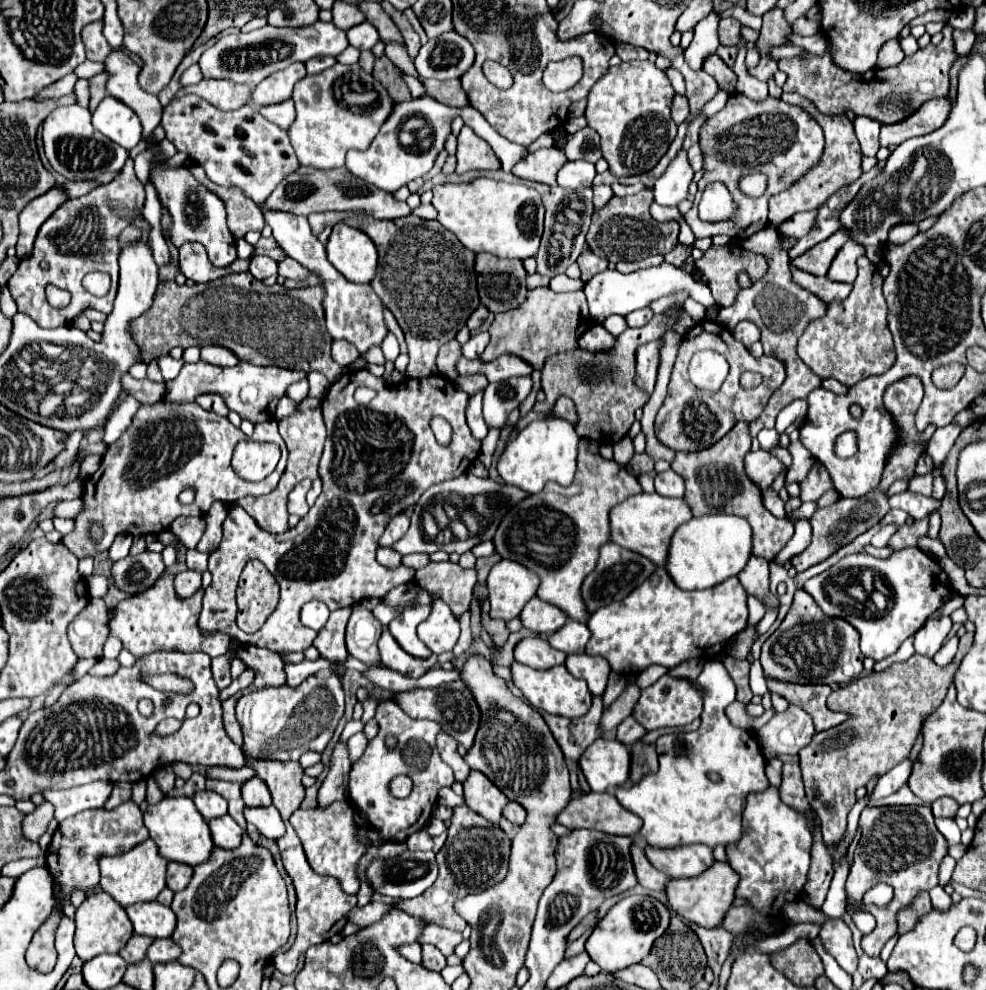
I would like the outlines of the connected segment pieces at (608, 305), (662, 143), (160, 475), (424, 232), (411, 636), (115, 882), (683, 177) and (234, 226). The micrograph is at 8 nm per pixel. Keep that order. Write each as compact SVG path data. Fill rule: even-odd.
M662 263L658 267L648 267L648 269L640 269L634 273L620 273L616 269L606 269L602 273L596 273L590 281L586 281L584 285L584 293L588 299L588 307L590 307L590 315L594 317L596 323L602 323L608 315L628 315L636 309L644 309L648 307L654 299L660 299L664 295L672 295L684 291L688 297L700 301L704 307L716 307L716 303L712 301L710 289L704 281L700 281L694 273L684 271L682 267L676 267L672 263Z
M630 61L610 67L596 81L588 95L586 121L602 137L602 153L616 177L648 173L666 155L676 137L676 123L670 117L674 89L660 69L650 61Z
M196 403L178 405L142 405L134 415L132 425L124 435L110 445L102 457L100 469L86 481L84 487L84 511L76 517L76 529L62 537L62 543L76 557L94 557L100 551L108 551L114 537L120 533L130 535L158 535L180 515L204 517L214 501L236 501L246 496L259 496L276 489L288 463L288 449L278 433L278 423L258 423L252 437L246 437L240 427L234 427L228 417L220 417L202 409ZM242 439L274 441L282 447L278 467L258 483L244 481L232 469L234 447ZM194 487L196 499L192 505L182 505L178 495L182 489ZM90 527L106 527L106 535L98 543L90 539Z
M358 213L346 217L342 223L364 231L378 249L378 273L370 285L376 289L382 303L394 313L406 335L410 355L406 375L424 377L438 373L438 349L456 337L466 325L470 313L480 305L474 271L476 255L438 221L424 221L416 215L378 221Z
M430 605L410 607L410 609L404 609L404 613L390 623L390 633L394 635L398 645L406 653L410 653L414 657L422 657L422 659L428 659L432 655L432 651L418 639L416 627L418 627L418 623L422 623L428 617L428 613L430 613Z
M146 839L124 855L100 859L100 871L102 871L100 887L110 897L114 897L122 907L128 907L140 901L152 901L166 887L166 865L168 861L160 855L156 843Z
M680 151L678 157L668 165L654 185L654 199L662 207L678 207L688 197L688 187L692 183L692 169L686 159L686 151Z
M194 165L190 173L225 203L227 225L231 233L234 233L234 237L243 237L248 231L262 231L264 227L262 212L252 205L252 201L244 201L244 197L240 197L240 191L230 191L208 181L200 165Z

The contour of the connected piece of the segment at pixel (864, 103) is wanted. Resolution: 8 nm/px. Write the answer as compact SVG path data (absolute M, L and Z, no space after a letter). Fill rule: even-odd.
M944 25L944 39L940 45L928 45L926 49L918 49L914 55L906 57L900 65L890 69L872 69L864 75L848 73L832 65L830 55L816 57L812 53L804 53L794 59L780 59L778 67L788 75L784 83L784 91L796 91L806 95L822 113L840 115L846 109L854 115L876 117L882 125L902 121L910 113L916 111L924 101L934 97L946 97L950 87L950 67L960 57L954 49L952 27Z

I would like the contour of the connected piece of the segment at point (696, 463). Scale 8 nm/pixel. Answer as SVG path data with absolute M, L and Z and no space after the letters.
M740 421L740 425L732 427L732 433L728 433L728 437L722 437L716 445L708 449L694 451L694 453L678 451L670 465L686 481L684 501L690 505L694 517L702 517L710 513L730 513L748 519L754 531L752 553L756 557L772 561L780 553L780 549L792 539L794 529L788 519L774 517L762 505L762 491L748 479L744 471L744 457L750 451L750 447L752 447L752 437L748 431L748 423Z

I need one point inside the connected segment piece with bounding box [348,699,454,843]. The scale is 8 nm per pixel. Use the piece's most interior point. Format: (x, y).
(415, 755)

